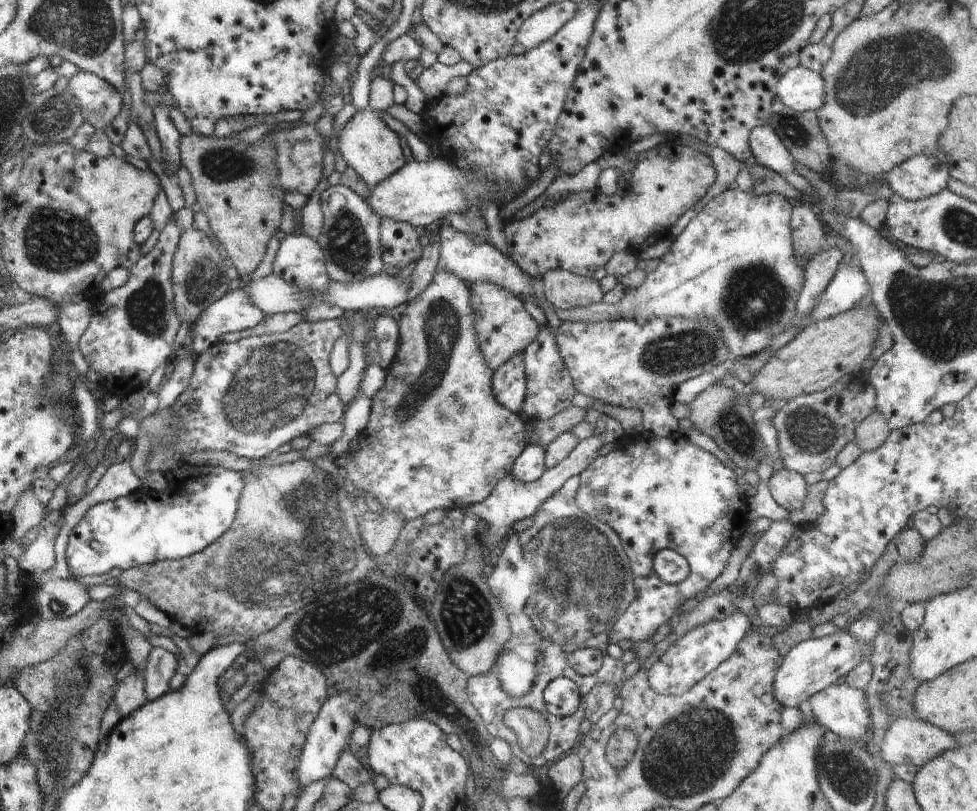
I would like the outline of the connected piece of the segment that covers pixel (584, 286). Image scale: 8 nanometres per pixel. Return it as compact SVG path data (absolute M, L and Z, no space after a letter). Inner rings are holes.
M552 269L540 279L544 294L557 309L586 308L588 304L602 301L603 292L598 280L574 274L564 269Z

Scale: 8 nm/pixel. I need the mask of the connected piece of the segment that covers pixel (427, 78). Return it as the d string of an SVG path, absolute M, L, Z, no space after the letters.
M462 59L454 66L446 66L436 61L429 68L424 69L419 78L415 80L428 103L436 102L447 95L446 88L452 78L456 76L468 76L474 70L472 64Z

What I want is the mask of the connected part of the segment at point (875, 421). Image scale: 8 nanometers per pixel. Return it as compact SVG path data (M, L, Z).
M874 409L868 418L859 421L856 426L856 442L864 451L876 450L890 434L888 420L882 416L880 410Z

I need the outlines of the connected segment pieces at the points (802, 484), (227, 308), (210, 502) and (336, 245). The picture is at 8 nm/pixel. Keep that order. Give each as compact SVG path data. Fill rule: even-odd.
M782 468L772 473L766 485L772 498L786 510L801 510L808 495L808 484L804 475Z
M230 290L198 316L188 340L190 350L198 356L210 348L218 336L252 328L260 324L264 316L264 312L252 304L246 290Z
M166 460L161 473L166 478L166 487L160 492L140 487L138 492L91 506L78 519L79 524L69 534L65 558L71 577L104 574L112 568L126 570L149 565L155 561L184 559L203 551L218 540L232 524L238 510L238 500L244 490L244 474L213 465L184 466L182 461Z
M332 185L321 194L321 209L322 232L317 243L322 248L329 278L348 284L382 274L385 262L381 257L379 237L381 218L372 212L366 201L347 186Z

